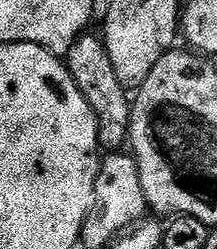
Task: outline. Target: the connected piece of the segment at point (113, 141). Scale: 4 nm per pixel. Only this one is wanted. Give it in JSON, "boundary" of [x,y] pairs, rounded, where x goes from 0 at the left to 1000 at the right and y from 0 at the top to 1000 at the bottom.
{"boundary":[[[429,129],[373,137],[295,217],[290,245],[318,277],[318,301],[346,321],[364,369],[382,369],[401,418],[419,418],[419,450],[438,450],[452,574],[488,606],[553,606],[594,550],[604,394],[585,353],[548,337],[548,305],[530,305],[530,269],[512,257],[512,225],[493,225],[479,149],[447,141],[442,153]]]}

